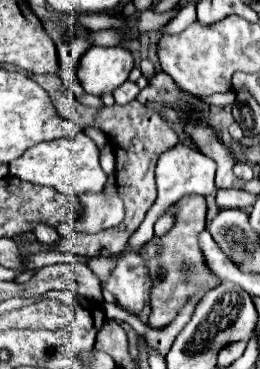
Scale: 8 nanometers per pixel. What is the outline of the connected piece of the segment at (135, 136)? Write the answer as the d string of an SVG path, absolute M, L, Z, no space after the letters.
M38 74L34 76L34 80L48 92L54 108L58 108L58 114L72 120L80 130L84 130L86 126L96 126L100 128L104 134L108 134L112 138L112 146L114 146L114 154L116 154L116 178L118 178L118 192L124 200L124 208L126 208L126 218L114 226L114 228L106 228L102 232L96 234L84 234L78 232L76 240L68 240L68 238L60 238L58 242L50 244L42 244L38 240L34 242L18 242L20 244L20 256L34 256L38 252L72 252L72 254L80 254L80 256L112 256L118 254L120 250L124 250L130 234L140 226L140 222L144 220L146 212L150 210L150 206L156 200L156 178L154 178L154 170L156 170L156 160L162 152L174 148L178 144L178 136L176 132L164 124L164 118L156 112L150 110L148 106L142 106L140 102L130 102L126 106L104 106L102 110L96 108L88 108L82 106L72 92L68 92L60 80L58 74Z

